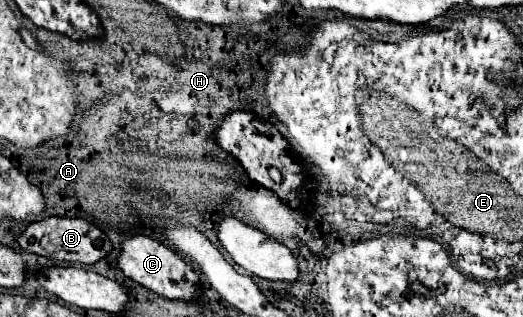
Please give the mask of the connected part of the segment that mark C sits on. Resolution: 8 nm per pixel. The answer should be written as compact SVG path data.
M145 234L127 236L121 242L121 254L117 258L117 264L127 278L135 280L137 284L141 284L165 298L193 300L197 296L197 274L193 272L193 268L177 252L173 252L163 242L159 242L151 236L145 236Z

